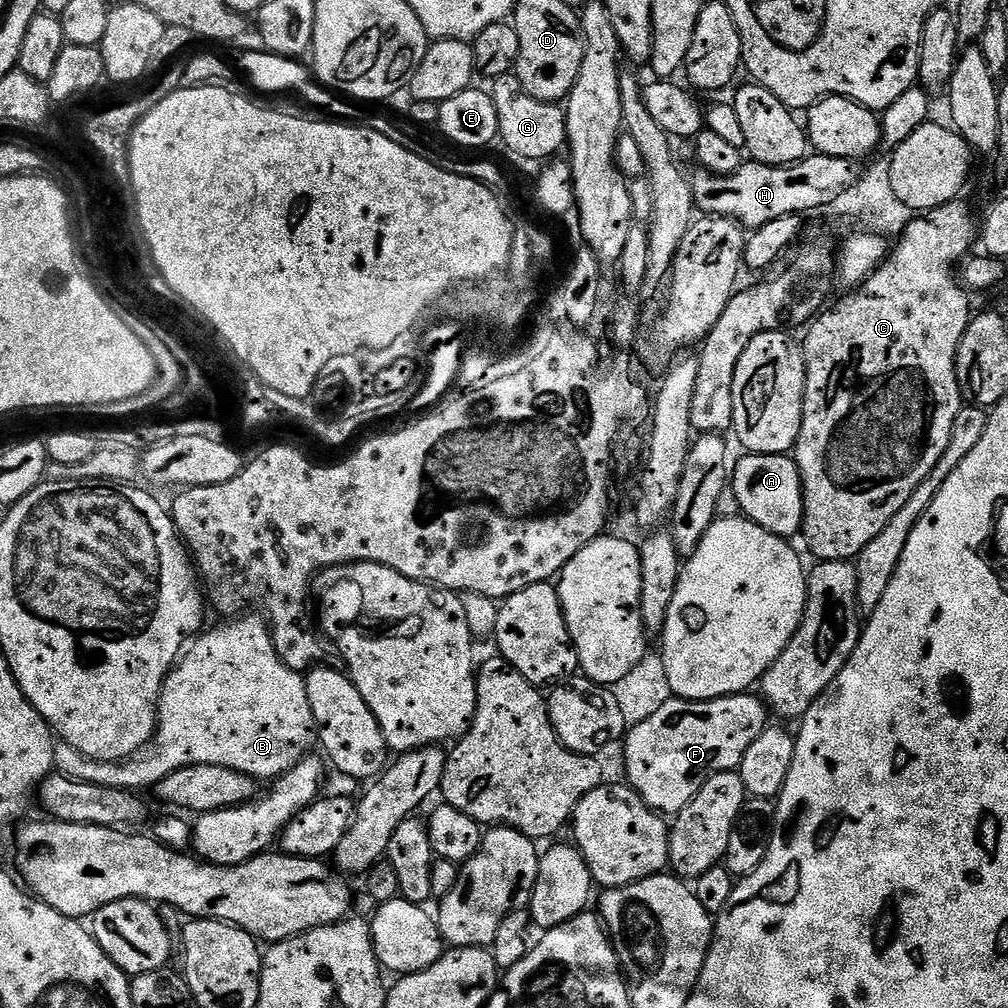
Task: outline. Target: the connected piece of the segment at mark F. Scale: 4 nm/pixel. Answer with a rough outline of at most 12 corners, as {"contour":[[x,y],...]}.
{"contour":[[756,694],[671,698],[623,737],[626,783],[675,817],[769,727]]}

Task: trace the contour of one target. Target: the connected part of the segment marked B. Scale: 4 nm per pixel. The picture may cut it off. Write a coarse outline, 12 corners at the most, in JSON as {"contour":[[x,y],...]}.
{"contour":[[259,615],[201,631],[127,760],[54,768],[155,789],[195,764],[275,781],[318,740]]}

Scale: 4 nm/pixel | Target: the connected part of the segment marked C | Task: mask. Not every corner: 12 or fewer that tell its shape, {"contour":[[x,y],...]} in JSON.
{"contour":[[959,199],[802,340],[802,540],[851,561],[950,446]]}

